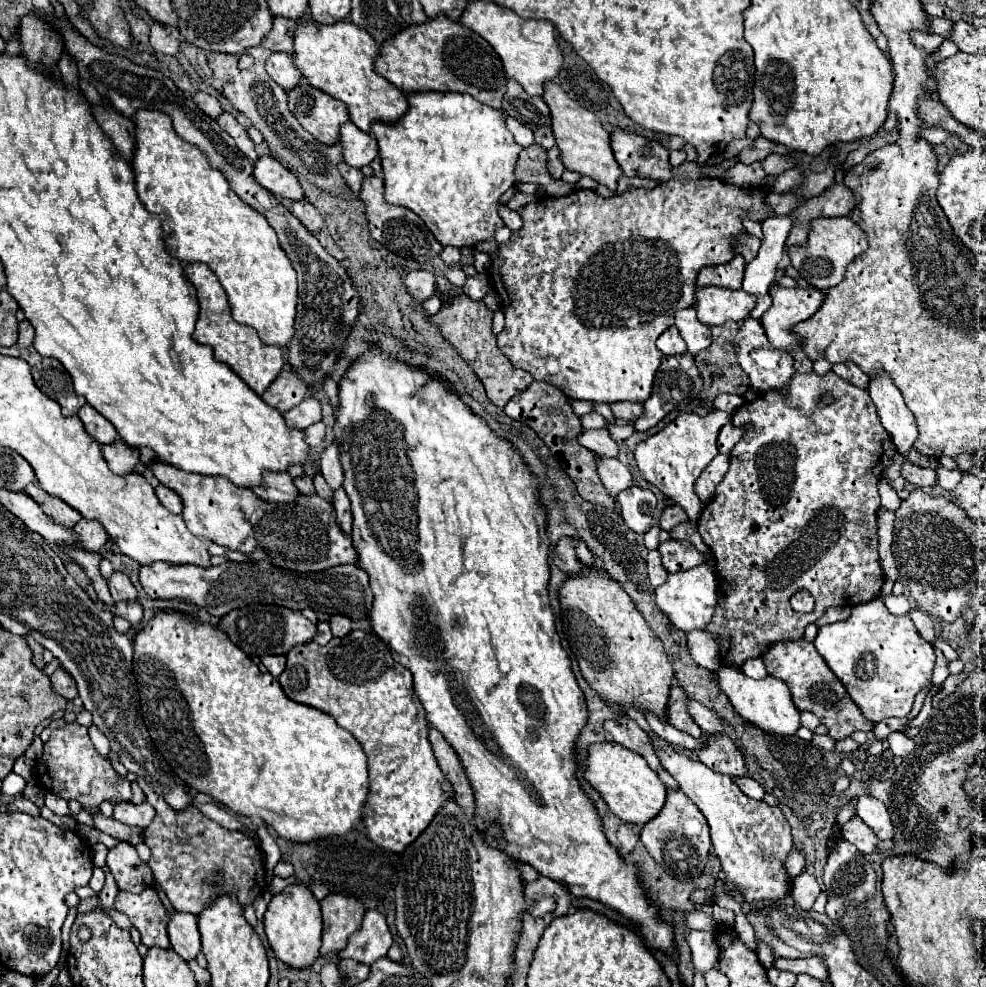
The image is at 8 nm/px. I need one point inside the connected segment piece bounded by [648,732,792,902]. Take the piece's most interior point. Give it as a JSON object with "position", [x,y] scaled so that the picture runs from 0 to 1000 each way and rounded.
{"position":[763,850]}

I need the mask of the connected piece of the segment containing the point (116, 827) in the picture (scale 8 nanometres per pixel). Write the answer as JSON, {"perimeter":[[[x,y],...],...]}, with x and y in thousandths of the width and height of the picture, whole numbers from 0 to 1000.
{"perimeter":[[[95,825],[95,839],[105,843],[105,845],[112,845],[120,851],[126,851],[126,853],[132,853],[132,855],[142,855],[144,853],[144,841],[142,839],[134,839],[134,837],[128,837],[116,829],[105,829],[99,825]]]}

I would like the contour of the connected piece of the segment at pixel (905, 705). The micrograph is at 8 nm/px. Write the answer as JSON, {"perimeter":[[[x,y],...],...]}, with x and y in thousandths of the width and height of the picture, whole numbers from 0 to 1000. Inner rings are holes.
{"perimeter":[[[886,606],[876,612],[868,612],[862,620],[862,626],[856,630],[846,630],[830,636],[830,644],[826,646],[826,655],[830,663],[838,669],[842,679],[852,687],[852,691],[858,695],[862,707],[870,713],[874,723],[884,729],[886,734],[897,727],[917,727],[925,719],[927,705],[945,689],[945,677],[947,677],[947,657],[941,652],[933,640],[929,638],[923,622],[907,624],[901,620],[897,610],[892,606]]]}

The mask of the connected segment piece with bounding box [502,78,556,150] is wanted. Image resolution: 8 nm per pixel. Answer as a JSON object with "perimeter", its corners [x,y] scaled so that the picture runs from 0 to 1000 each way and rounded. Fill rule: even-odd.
{"perimeter":[[[515,79],[513,83],[513,95],[509,101],[509,111],[515,118],[521,118],[531,128],[538,128],[542,134],[542,144],[554,152],[562,150],[562,138],[560,130],[556,126],[556,107],[552,105],[550,97],[535,97],[523,81]]]}

